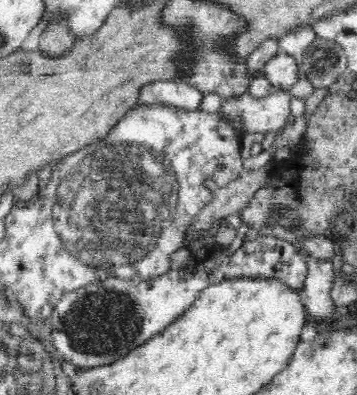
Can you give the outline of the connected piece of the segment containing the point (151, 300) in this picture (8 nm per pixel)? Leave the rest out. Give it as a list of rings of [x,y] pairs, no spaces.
[[[276,236],[271,238],[273,239],[273,248],[257,246],[255,242],[251,242],[249,252],[243,252],[245,243],[240,246],[241,250],[237,249],[235,252],[223,252],[221,249],[217,250],[217,248],[203,244],[198,249],[190,251],[190,255],[178,270],[169,269],[161,276],[154,276],[147,280],[127,280],[125,277],[106,276],[103,281],[91,281],[81,288],[65,293],[59,303],[55,305],[50,316],[51,325],[53,325],[52,343],[62,354],[63,359],[71,362],[71,364],[91,368],[93,366],[107,366],[125,358],[129,352],[133,352],[147,339],[163,332],[168,324],[177,320],[179,316],[193,306],[200,296],[200,292],[211,283],[247,275],[248,277],[277,277],[293,288],[302,289],[308,271],[304,258],[297,252],[292,243]]]

